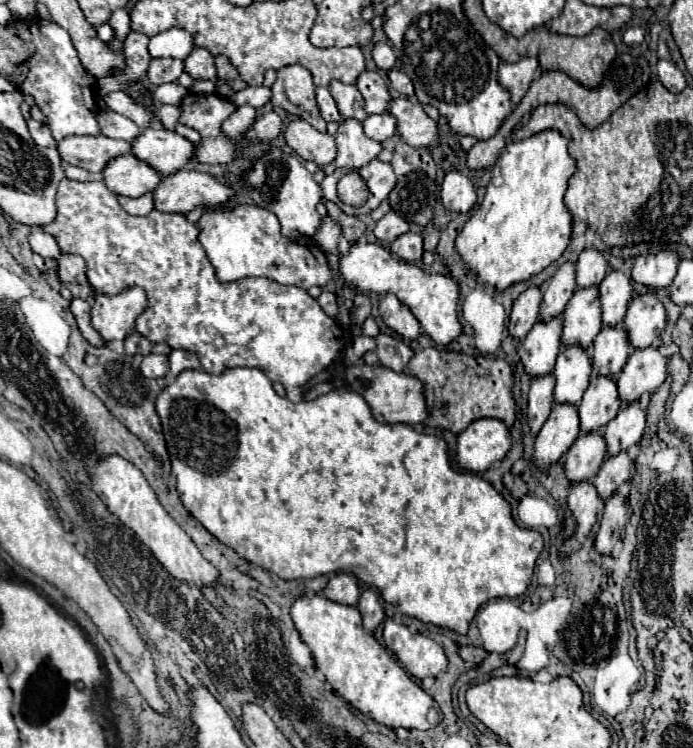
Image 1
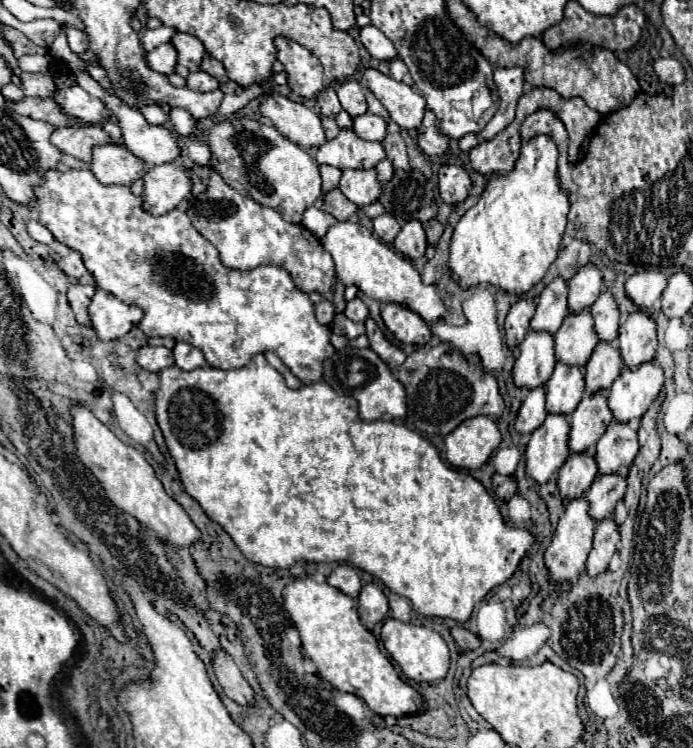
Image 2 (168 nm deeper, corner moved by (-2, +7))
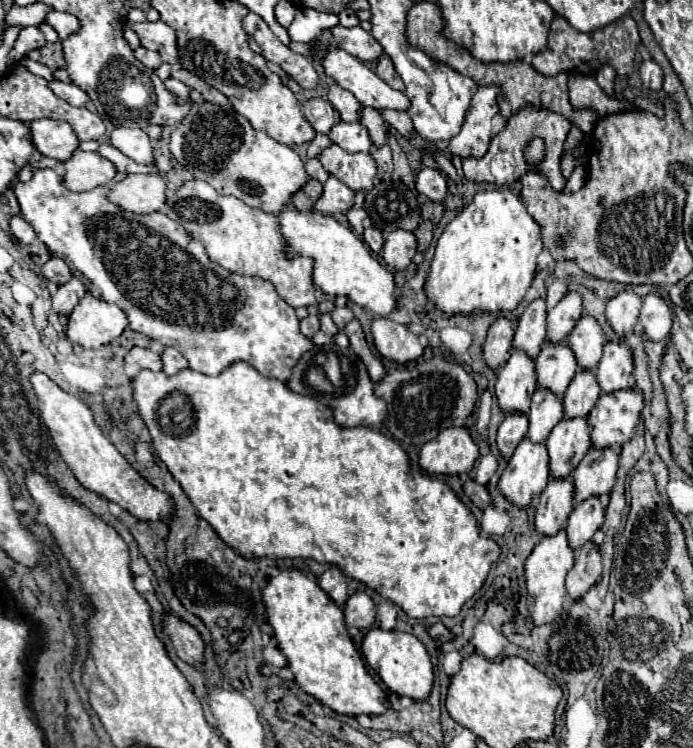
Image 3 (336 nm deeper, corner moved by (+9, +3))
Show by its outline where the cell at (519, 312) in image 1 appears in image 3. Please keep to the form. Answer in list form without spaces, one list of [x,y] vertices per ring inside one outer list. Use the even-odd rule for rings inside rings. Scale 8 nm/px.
[[[500,316],[492,322],[492,326],[488,330],[486,344],[484,344],[484,358],[490,368],[496,370],[502,364],[506,364],[506,360],[510,358],[514,332],[516,332],[514,322],[506,316]]]

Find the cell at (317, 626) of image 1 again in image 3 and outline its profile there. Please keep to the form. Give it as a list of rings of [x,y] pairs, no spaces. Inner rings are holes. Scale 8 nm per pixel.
[[[282,570],[266,584],[262,600],[278,648],[286,654],[288,668],[294,672],[294,680],[304,692],[338,714],[376,716],[390,708],[386,692],[370,676],[362,656],[348,636],[342,608],[318,586],[316,580],[306,578],[298,570]]]

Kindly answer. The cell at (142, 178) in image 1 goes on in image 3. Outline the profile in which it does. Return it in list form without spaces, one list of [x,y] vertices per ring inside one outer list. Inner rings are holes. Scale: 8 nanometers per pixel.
[[[76,150],[72,158],[64,162],[64,166],[66,166],[64,184],[74,192],[106,186],[116,176],[116,166],[110,160],[98,156],[98,152]]]

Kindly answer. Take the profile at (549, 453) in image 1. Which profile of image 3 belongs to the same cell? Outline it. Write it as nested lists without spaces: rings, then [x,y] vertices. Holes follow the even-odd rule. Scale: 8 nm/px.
[[[524,438],[498,482],[500,492],[516,506],[526,508],[534,496],[542,494],[550,478],[550,460],[544,444]]]

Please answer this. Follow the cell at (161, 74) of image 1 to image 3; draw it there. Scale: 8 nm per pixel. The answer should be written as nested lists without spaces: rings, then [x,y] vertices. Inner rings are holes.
[[[140,46],[134,54],[136,54],[136,58],[138,58],[144,66],[148,66],[148,68],[152,68],[152,70],[156,70],[156,68],[162,64],[162,58],[160,58],[158,52],[146,50],[146,48],[142,48],[142,46]]]

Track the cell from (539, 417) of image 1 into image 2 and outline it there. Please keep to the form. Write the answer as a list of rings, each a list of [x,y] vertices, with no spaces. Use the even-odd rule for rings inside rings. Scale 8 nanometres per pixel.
[[[535,388],[529,390],[527,398],[523,400],[517,420],[515,420],[515,430],[517,434],[531,434],[533,430],[537,430],[547,418],[545,412],[545,390],[543,388]]]

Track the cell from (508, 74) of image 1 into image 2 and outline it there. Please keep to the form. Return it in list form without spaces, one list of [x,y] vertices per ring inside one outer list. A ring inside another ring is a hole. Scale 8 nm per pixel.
[[[495,68],[493,80],[499,92],[499,110],[489,124],[477,132],[479,140],[491,140],[515,118],[515,106],[523,94],[523,68]]]

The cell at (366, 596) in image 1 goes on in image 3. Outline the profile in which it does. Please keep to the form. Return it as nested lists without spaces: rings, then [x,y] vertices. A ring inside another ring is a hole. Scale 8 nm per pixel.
[[[356,592],[348,598],[344,616],[348,628],[372,628],[372,624],[376,622],[376,604],[366,592]]]

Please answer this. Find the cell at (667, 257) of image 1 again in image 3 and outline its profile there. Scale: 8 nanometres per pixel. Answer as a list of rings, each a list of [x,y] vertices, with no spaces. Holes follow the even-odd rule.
[[[626,290],[606,302],[606,318],[618,336],[628,336],[638,322],[644,298]]]

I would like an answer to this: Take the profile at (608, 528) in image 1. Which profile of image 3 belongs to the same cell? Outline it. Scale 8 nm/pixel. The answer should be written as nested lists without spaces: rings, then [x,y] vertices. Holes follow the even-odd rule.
[[[590,540],[582,548],[576,550],[576,564],[566,576],[566,590],[570,598],[584,596],[590,586],[600,580],[602,572],[602,556],[598,546]]]

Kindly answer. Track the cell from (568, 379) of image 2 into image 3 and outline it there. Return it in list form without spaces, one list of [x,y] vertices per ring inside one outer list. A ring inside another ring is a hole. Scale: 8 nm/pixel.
[[[536,388],[530,410],[528,410],[530,428],[528,428],[526,436],[532,442],[546,442],[548,434],[562,418],[564,418],[562,396],[554,394],[548,388]]]

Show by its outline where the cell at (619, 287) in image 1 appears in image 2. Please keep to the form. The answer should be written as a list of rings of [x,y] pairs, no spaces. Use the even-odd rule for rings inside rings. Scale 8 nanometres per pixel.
[[[607,290],[591,306],[591,316],[599,342],[607,342],[607,344],[615,342],[619,330],[619,310],[613,296]]]

